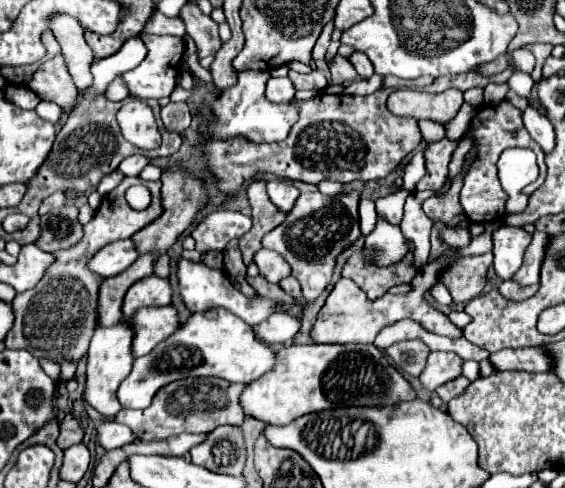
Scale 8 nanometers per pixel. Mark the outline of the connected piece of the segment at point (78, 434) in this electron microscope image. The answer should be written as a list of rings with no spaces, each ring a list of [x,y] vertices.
[[[65,415],[65,417],[63,417],[63,421],[59,423],[59,429],[61,429],[59,439],[57,439],[57,445],[59,445],[59,447],[69,449],[71,445],[81,443],[81,439],[83,439],[83,429],[81,429],[81,425],[79,425],[71,415]]]

